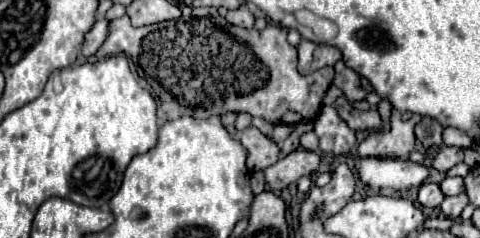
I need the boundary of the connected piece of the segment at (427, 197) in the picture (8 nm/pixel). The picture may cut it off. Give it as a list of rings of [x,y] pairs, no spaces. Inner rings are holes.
[[[423,184],[421,188],[419,188],[419,196],[417,196],[417,200],[419,200],[419,204],[421,206],[425,206],[425,208],[437,208],[437,206],[441,206],[441,202],[443,202],[443,192],[439,190],[439,186],[437,184]]]

